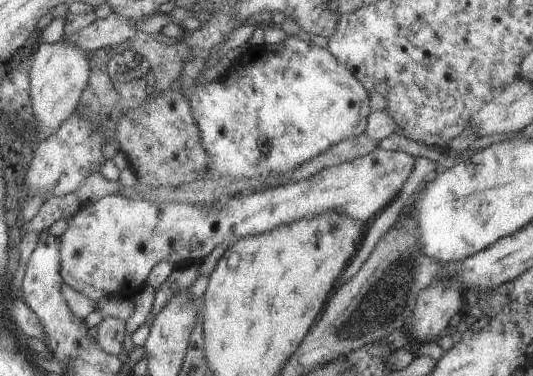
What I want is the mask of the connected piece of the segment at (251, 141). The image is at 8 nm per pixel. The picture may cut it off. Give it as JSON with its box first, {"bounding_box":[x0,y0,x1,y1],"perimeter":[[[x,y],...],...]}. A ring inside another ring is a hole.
{"bounding_box":[188,35,370,178],"perimeter":[[[290,35],[277,44],[256,44],[250,46],[244,53],[235,58],[227,72],[217,80],[205,82],[196,87],[188,98],[191,116],[195,121],[200,134],[200,145],[207,155],[206,176],[232,176],[233,178],[268,178],[269,176],[281,176],[288,174],[294,168],[316,157],[332,144],[342,141],[344,138],[353,138],[364,133],[367,126],[367,117],[370,113],[368,107],[368,93],[362,84],[352,75],[352,72],[324,48],[314,45],[310,41],[303,41]]]}

